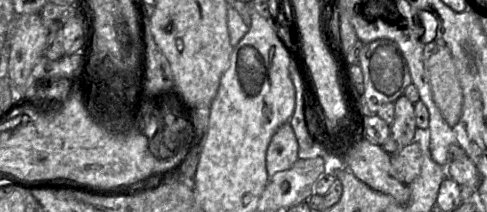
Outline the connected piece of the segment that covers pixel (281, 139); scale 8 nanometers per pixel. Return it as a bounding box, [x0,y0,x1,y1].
[266,122,299,178]

